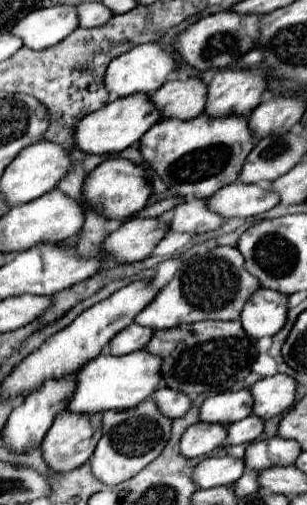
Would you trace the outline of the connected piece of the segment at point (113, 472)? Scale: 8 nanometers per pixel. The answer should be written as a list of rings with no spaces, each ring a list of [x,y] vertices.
[[[149,398],[145,402],[141,402],[139,406],[131,408],[131,410],[109,410],[103,414],[103,436],[93,452],[93,458],[91,458],[91,468],[93,468],[93,474],[99,482],[105,482],[107,486],[115,486],[115,484],[121,484],[129,478],[133,478],[135,474],[139,474],[149,462],[153,462],[161,450],[167,446],[171,438],[171,420],[165,418],[159,410],[157,410],[157,404]]]

